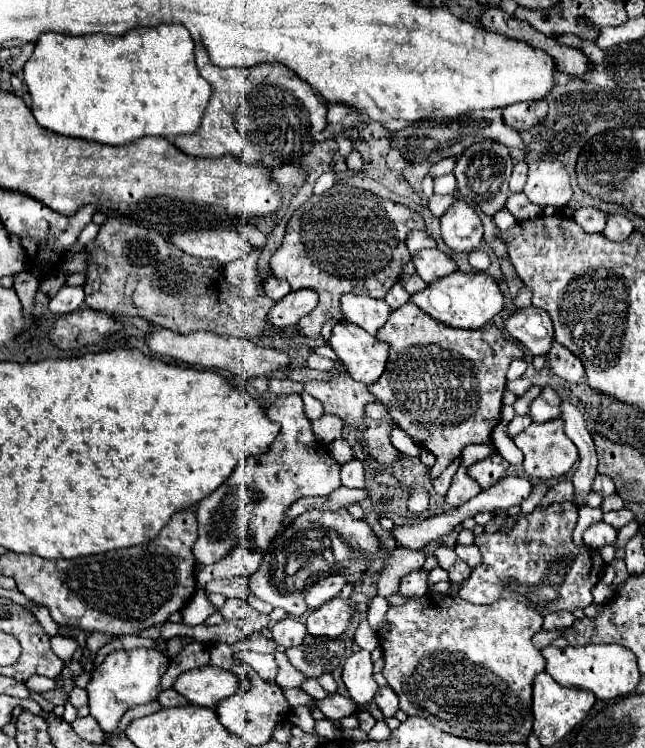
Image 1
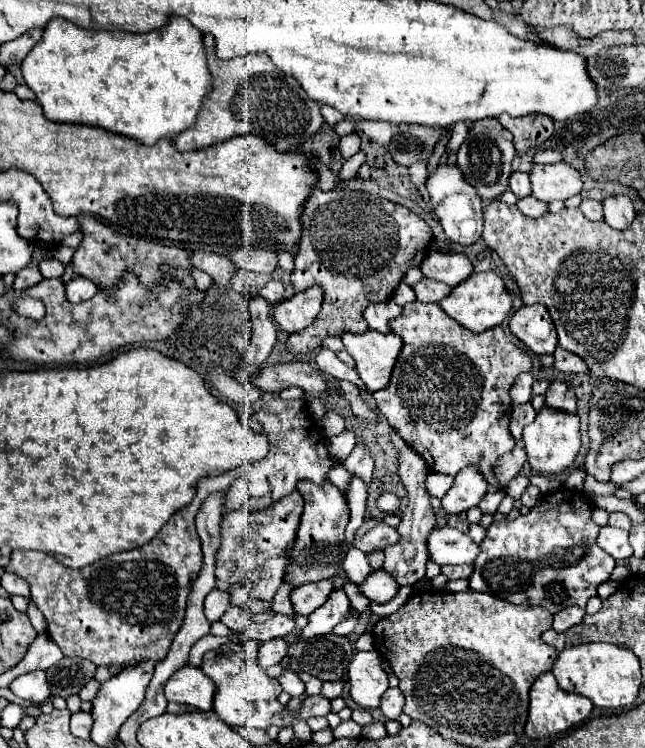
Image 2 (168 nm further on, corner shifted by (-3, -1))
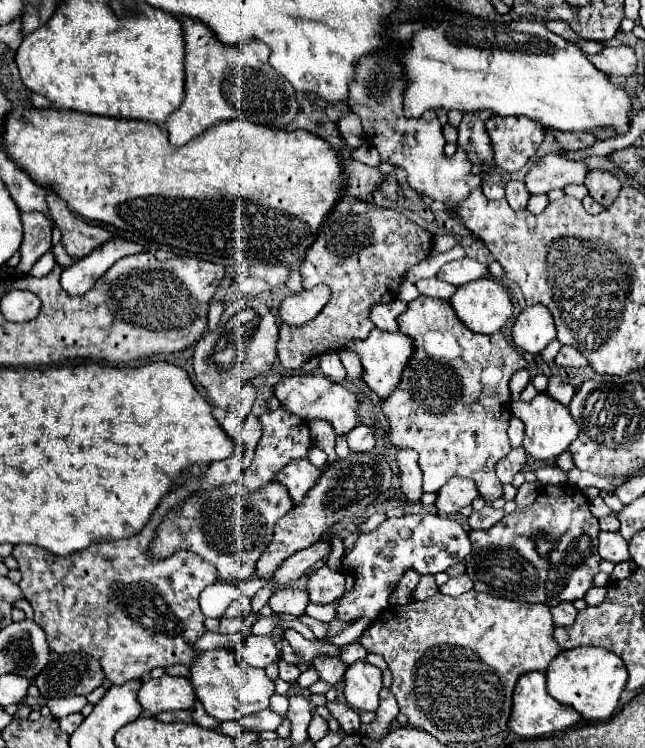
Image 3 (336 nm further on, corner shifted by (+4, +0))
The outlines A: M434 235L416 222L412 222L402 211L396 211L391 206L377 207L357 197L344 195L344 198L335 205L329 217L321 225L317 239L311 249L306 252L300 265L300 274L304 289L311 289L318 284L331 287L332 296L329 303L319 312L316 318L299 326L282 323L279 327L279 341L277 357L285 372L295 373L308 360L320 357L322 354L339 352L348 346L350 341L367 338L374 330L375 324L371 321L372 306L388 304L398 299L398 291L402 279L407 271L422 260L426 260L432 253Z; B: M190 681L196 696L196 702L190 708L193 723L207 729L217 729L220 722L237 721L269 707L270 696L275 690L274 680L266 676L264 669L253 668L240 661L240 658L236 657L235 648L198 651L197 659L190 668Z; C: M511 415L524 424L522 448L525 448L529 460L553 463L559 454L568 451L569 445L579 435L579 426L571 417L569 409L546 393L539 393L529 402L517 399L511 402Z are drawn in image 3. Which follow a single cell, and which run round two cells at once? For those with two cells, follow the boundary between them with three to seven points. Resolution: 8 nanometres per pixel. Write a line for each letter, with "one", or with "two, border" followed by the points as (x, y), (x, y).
A: one
B: two, border (196, 701), (207, 712), (219, 722)
C: one

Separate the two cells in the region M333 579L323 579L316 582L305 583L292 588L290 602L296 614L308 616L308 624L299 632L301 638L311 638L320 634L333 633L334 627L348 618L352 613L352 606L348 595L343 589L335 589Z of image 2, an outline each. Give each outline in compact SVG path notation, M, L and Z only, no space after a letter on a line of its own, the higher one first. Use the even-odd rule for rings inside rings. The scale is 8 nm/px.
M323 579L292 588L289 597L296 614L310 616L310 613L313 613L315 609L324 605L330 592L335 590L332 580Z
M335 589L324 605L315 609L308 616L308 624L299 632L301 638L311 638L320 634L333 633L334 627L348 618L352 606L348 595L343 589Z

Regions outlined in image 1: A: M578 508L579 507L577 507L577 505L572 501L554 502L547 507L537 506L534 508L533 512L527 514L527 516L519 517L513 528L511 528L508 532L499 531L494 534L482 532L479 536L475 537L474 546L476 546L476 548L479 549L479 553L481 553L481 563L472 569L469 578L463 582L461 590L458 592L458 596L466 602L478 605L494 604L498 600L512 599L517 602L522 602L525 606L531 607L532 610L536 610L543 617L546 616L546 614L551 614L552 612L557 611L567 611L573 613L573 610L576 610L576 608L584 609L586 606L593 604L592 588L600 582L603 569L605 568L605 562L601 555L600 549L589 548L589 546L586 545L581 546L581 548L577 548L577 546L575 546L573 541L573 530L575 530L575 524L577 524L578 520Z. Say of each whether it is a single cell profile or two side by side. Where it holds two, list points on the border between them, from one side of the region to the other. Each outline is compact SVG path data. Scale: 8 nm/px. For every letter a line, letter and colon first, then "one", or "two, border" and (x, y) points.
A: one

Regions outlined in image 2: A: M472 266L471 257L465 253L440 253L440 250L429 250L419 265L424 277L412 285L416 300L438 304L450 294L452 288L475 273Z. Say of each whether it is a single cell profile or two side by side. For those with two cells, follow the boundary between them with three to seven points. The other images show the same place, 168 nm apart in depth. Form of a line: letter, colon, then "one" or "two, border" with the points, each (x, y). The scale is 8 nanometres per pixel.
A: two, border (424, 277), (441, 281), (451, 288)

